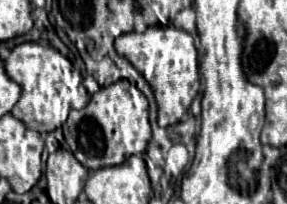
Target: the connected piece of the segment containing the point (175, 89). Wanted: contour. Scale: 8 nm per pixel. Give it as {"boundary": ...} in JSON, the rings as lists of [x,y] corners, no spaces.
{"boundary":[[[174,25],[168,27],[148,27],[146,33],[126,33],[116,39],[118,55],[126,57],[148,81],[154,91],[158,103],[158,125],[170,127],[176,125],[186,111],[190,109],[194,97],[200,91],[200,75],[198,75],[198,53],[194,35],[176,29]]]}

